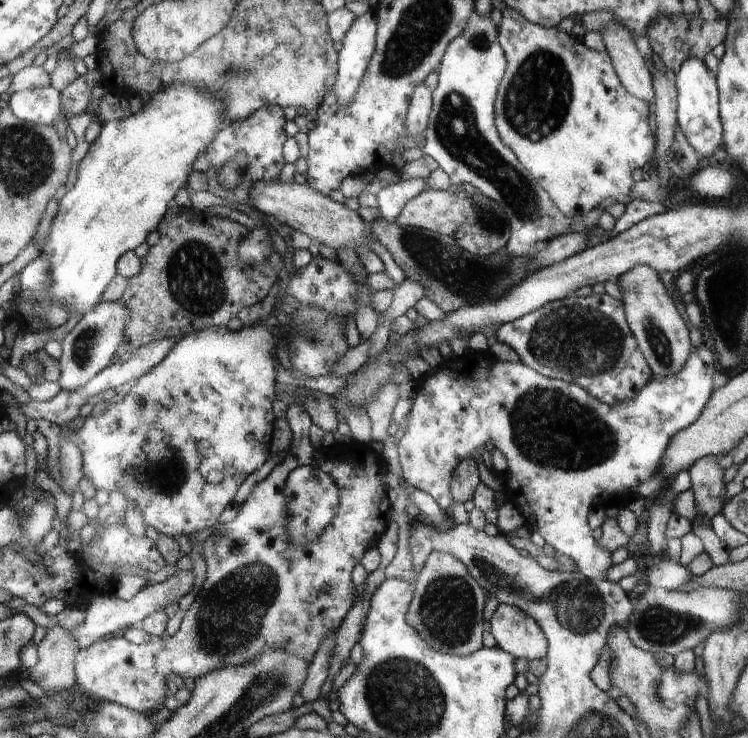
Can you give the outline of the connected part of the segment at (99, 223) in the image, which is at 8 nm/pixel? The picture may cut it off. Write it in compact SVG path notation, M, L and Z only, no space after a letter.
M175 83L170 88L164 88L158 95L153 95L149 102L143 104L142 109L137 113L130 113L127 111L126 116L122 119L107 121L102 123L102 128L98 138L90 143L87 155L80 162L79 175L75 187L68 191L59 202L59 211L53 220L53 224L46 238L46 244L42 253L48 254L52 264L52 292L56 296L56 300L68 304L68 308L71 309L72 314L74 312L80 312L81 315L88 314L88 310L92 310L98 302L102 301L102 292L106 290L106 286L110 284L110 280L116 276L116 262L122 258L128 251L132 251L136 246L140 246L142 242L146 242L146 236L150 232L154 232L159 227L168 210L168 202L174 198L176 190L180 186L184 186L186 182L186 176L190 174L190 168L192 168L192 162L194 158L206 148L208 150L209 144L224 130L228 121L227 105L222 104L220 100L212 100L208 94L200 92L198 84Z

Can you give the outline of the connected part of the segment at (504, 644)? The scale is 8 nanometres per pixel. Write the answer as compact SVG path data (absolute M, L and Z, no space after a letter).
M509 604L496 608L487 629L499 648L516 658L536 661L547 658L548 641L543 627L533 616Z

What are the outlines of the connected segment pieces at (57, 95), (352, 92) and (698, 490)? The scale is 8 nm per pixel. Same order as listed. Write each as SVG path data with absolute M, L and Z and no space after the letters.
M54 85L36 90L16 91L8 100L10 108L22 120L56 126L63 114L63 92Z
M369 9L363 15L356 17L342 40L343 47L338 52L338 82L334 86L334 96L336 96L336 102L340 108L348 108L352 98L356 96L356 92L360 88L360 80L362 80L375 50L376 35L377 22L375 14L373 9Z
M708 455L696 460L687 471L692 482L697 516L706 516L710 520L721 512L726 503L725 469L716 462L716 456Z

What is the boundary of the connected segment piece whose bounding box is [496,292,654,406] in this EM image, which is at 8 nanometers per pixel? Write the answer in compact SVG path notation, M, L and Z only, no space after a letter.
M608 293L592 294L586 297L572 296L551 302L522 316L514 322L501 324L497 329L497 341L507 344L518 354L520 362L543 373L546 377L558 378L578 384L586 392L604 404L616 406L636 399L636 396L651 382L653 376L650 366L636 344L635 333L627 321L624 304Z

